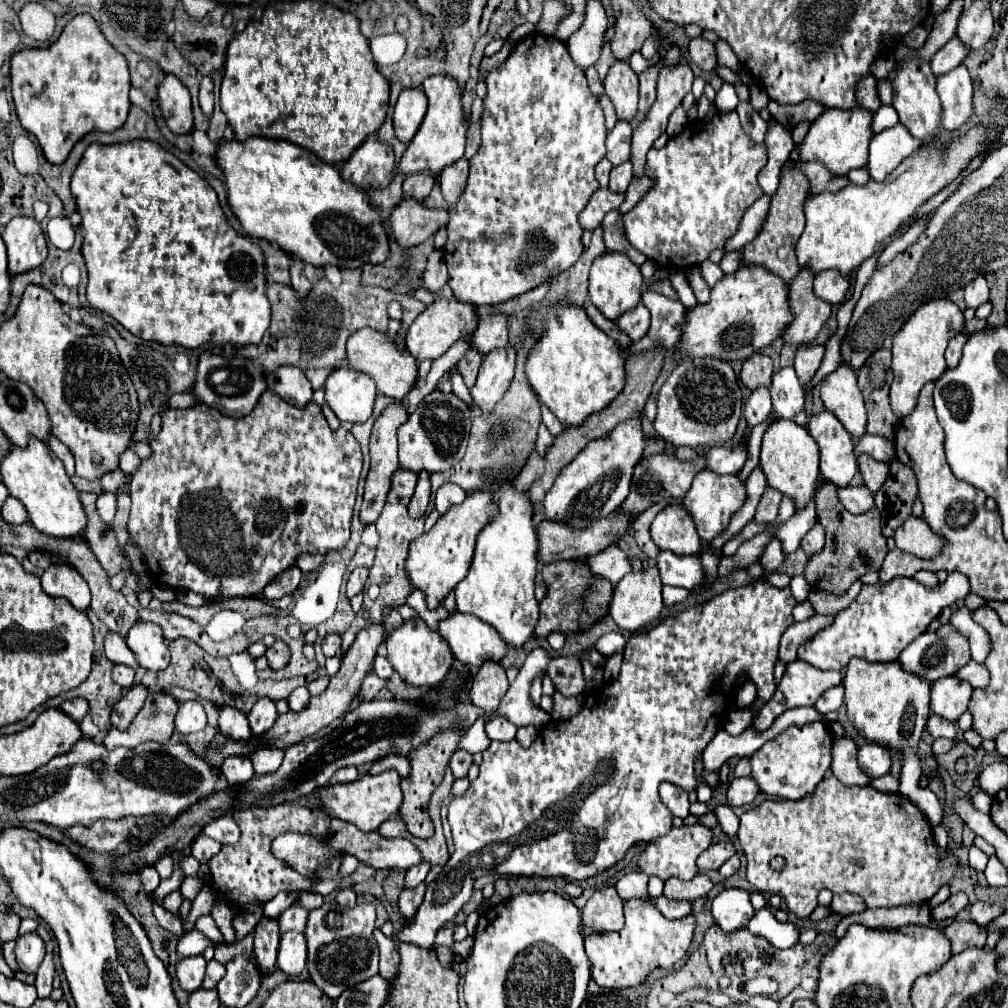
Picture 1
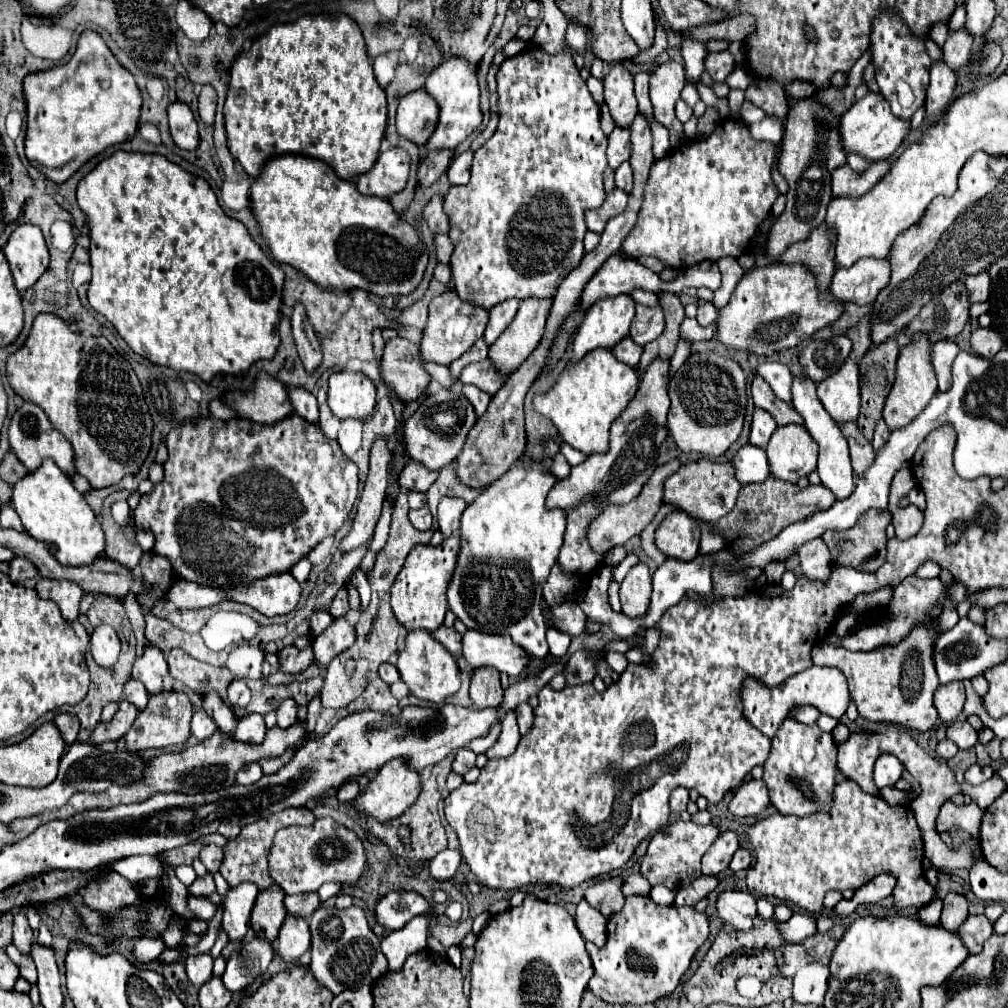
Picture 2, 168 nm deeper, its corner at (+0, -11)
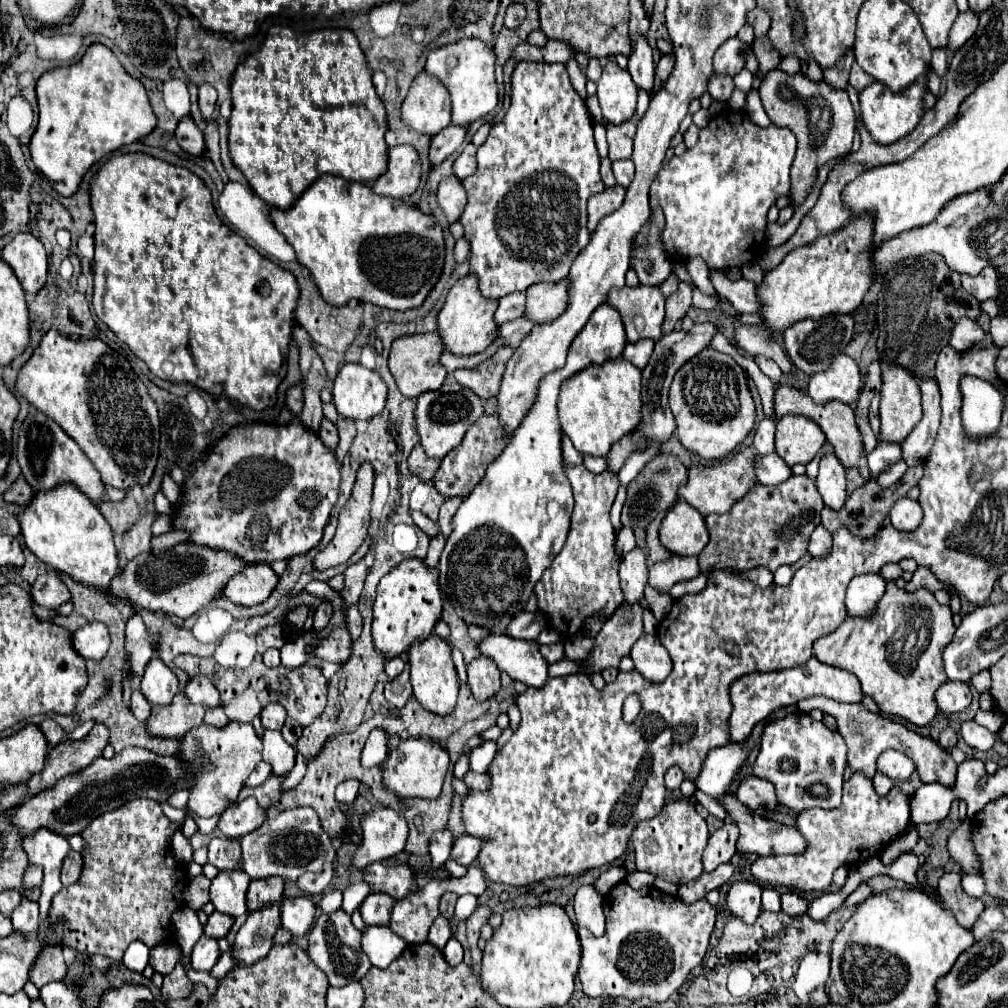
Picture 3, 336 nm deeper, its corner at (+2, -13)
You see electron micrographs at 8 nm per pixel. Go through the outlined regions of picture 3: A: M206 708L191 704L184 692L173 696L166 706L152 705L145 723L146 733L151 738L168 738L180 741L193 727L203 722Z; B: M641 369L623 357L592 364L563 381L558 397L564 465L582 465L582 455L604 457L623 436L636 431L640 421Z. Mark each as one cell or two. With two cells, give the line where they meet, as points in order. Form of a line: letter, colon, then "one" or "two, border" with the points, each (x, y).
A: one
B: two, border (562, 435), (565, 434), (570, 439), (572, 445), (582, 454)

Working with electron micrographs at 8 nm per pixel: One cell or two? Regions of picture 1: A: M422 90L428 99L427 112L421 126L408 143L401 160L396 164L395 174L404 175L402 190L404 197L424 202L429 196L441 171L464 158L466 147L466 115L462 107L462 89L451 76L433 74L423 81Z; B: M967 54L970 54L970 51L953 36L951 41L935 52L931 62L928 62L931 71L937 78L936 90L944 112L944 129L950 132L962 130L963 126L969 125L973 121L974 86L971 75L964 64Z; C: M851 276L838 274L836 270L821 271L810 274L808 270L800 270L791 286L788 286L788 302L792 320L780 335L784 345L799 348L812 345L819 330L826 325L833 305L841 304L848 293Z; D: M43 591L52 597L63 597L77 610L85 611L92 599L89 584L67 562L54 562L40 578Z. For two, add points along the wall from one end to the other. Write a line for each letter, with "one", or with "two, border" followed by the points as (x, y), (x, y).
A: two, border (405, 177), (416, 173), (428, 173), (435, 179)
B: two, border (963, 64), (955, 66), (937, 78)
C: two, border (814, 274), (811, 285), (812, 291), (819, 298), (832, 305)
D: one

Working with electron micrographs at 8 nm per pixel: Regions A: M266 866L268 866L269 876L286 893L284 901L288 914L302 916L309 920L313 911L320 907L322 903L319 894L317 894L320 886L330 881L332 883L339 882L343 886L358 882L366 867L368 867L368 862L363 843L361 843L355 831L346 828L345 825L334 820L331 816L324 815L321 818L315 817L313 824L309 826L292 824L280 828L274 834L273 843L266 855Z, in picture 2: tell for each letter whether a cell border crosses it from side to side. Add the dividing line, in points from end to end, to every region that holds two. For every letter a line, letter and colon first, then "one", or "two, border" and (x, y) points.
A: two, border (316, 891), (301, 892), (286, 894)

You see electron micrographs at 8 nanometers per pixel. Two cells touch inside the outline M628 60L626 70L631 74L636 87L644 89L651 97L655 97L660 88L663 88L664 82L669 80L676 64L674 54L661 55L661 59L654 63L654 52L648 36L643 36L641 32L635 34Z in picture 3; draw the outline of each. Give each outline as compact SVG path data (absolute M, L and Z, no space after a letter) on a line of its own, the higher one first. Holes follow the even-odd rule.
M641 32L635 34L628 60L629 64L626 70L631 74L636 87L651 93L656 63L654 63L654 52L649 44L648 36L643 36Z
M674 54L661 55L661 59L656 62L654 72L654 85L650 94L651 97L655 97L656 93L663 88L664 82L667 82L675 69L676 58Z

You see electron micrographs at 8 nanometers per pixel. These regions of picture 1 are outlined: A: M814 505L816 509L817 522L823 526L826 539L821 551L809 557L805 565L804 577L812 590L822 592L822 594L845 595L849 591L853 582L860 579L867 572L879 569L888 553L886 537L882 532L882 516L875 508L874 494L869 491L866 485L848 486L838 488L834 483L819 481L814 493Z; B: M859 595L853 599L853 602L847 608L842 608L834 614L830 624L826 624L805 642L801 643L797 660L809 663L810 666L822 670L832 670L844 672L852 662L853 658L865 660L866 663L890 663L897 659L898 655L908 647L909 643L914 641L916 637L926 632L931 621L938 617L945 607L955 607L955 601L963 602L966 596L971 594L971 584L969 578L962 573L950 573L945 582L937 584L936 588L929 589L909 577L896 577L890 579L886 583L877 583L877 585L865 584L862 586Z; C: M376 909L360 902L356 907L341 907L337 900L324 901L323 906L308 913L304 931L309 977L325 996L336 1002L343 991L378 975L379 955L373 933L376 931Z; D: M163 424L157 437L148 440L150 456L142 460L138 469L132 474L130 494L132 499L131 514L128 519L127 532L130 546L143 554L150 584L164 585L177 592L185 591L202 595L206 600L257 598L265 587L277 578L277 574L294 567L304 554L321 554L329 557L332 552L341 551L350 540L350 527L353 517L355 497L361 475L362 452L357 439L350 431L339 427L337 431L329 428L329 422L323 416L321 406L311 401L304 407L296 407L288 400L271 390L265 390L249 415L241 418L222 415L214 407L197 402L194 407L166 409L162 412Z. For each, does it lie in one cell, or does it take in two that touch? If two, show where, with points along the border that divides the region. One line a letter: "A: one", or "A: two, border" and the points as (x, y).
A: two, border (838, 488), (837, 496), (840, 503), (847, 510), (854, 514), (860, 514), (874, 509)
B: one
C: one
D: one

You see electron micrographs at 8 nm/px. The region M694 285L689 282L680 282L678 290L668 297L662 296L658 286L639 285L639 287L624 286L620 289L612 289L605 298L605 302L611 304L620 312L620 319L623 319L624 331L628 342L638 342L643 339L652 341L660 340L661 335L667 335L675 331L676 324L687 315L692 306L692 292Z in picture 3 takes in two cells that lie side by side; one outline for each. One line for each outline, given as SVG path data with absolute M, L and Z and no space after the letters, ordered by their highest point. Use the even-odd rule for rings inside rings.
M680 282L678 290L666 300L666 314L662 325L662 335L675 331L676 324L687 315L692 306L692 292L694 285Z
M639 285L612 289L605 298L620 312L628 342L660 340L666 314L666 300L658 286Z

